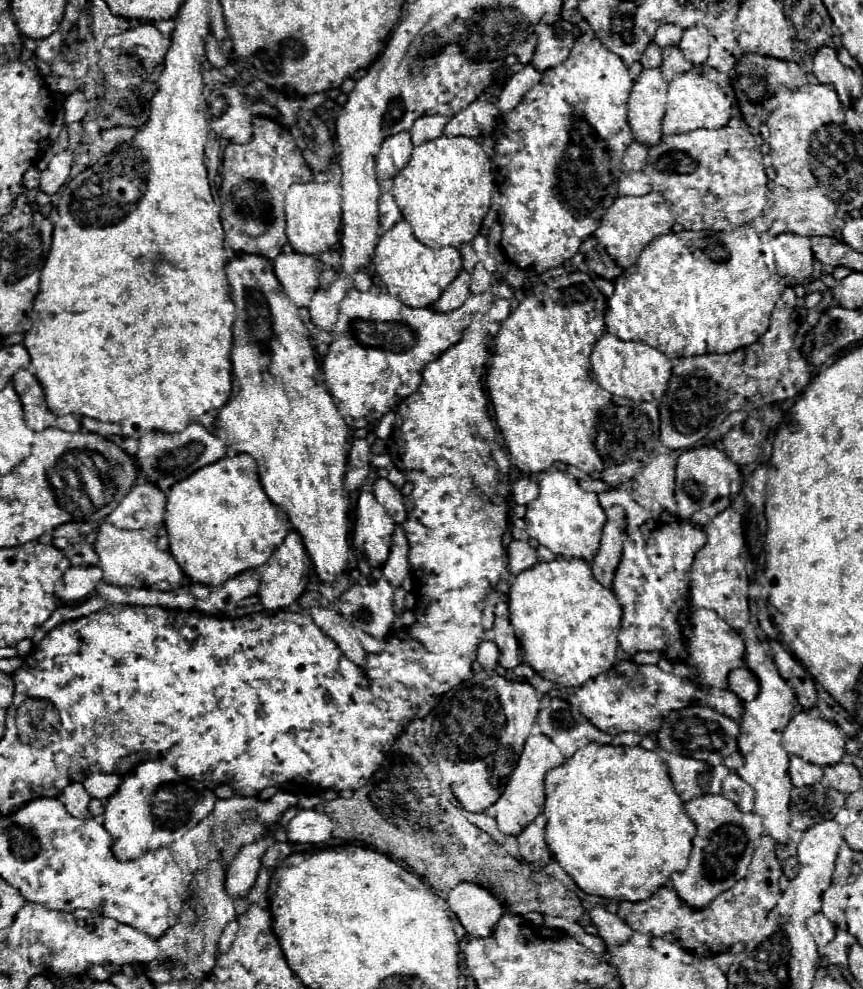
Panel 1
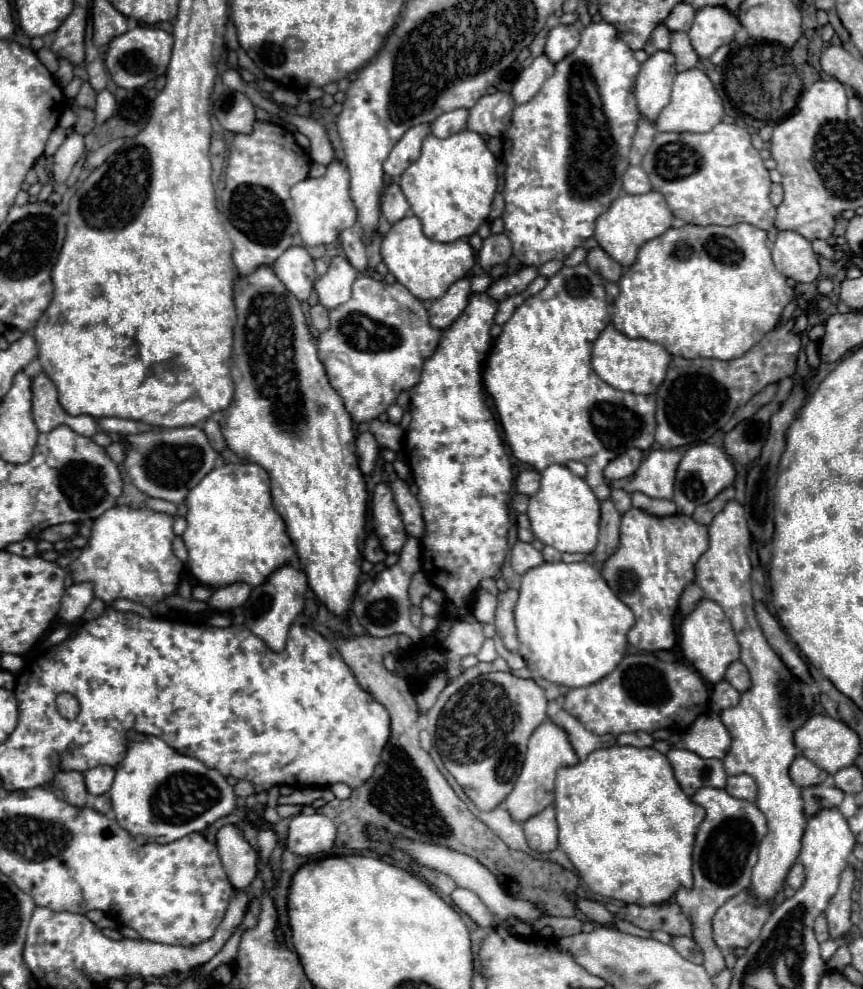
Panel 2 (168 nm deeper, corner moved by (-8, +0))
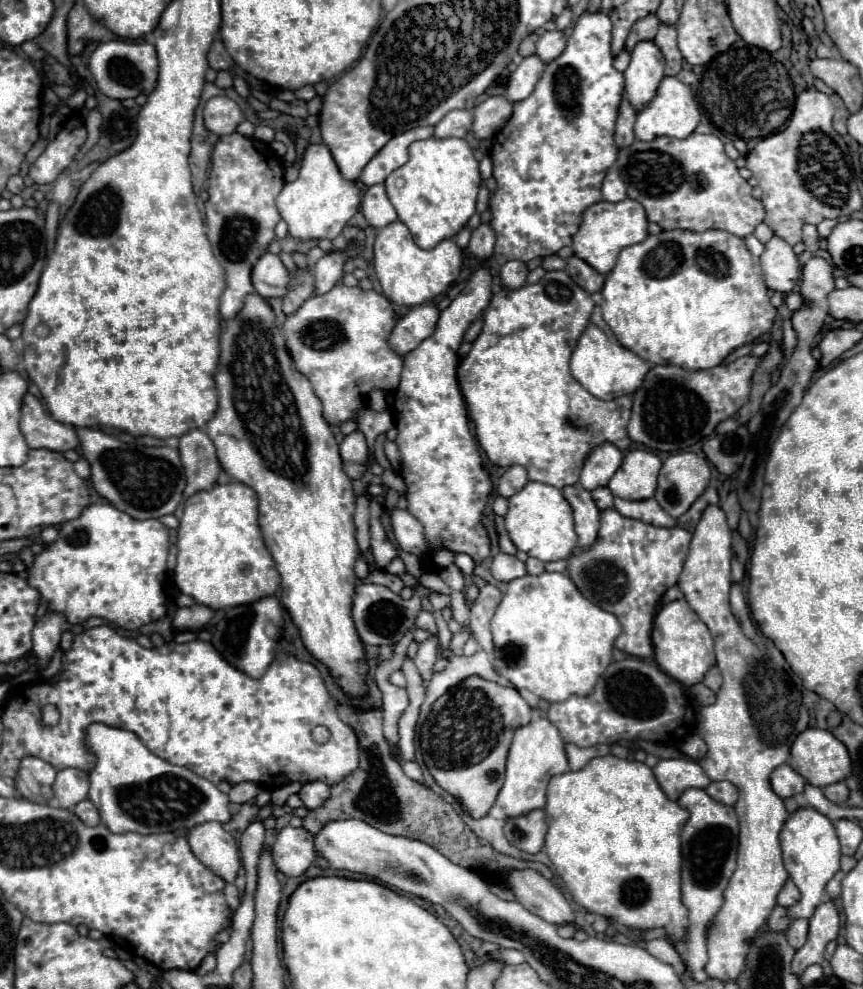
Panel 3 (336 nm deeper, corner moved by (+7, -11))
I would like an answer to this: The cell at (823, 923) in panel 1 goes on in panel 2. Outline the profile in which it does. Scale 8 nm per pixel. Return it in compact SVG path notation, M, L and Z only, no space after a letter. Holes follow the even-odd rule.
M824 914L816 918L816 924L814 924L814 934L816 934L816 940L818 940L818 942L826 942L826 940L828 940L828 924L826 924Z

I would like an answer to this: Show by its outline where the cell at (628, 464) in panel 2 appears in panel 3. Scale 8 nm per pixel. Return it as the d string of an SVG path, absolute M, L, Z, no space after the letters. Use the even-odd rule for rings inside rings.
M603 443L599 445L585 461L583 471L581 471L581 479L579 485L583 489L597 489L597 487L605 487L609 483L609 479L613 477L613 473L617 473L617 469L621 467L623 461L623 453L611 445L611 443Z

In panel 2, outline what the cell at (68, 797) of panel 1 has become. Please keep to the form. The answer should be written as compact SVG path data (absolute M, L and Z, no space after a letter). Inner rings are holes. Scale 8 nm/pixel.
M74 770L56 772L50 788L58 798L62 798L62 800L66 800L74 806L84 806L86 804L88 792L84 790L84 776L80 772L74 772Z

